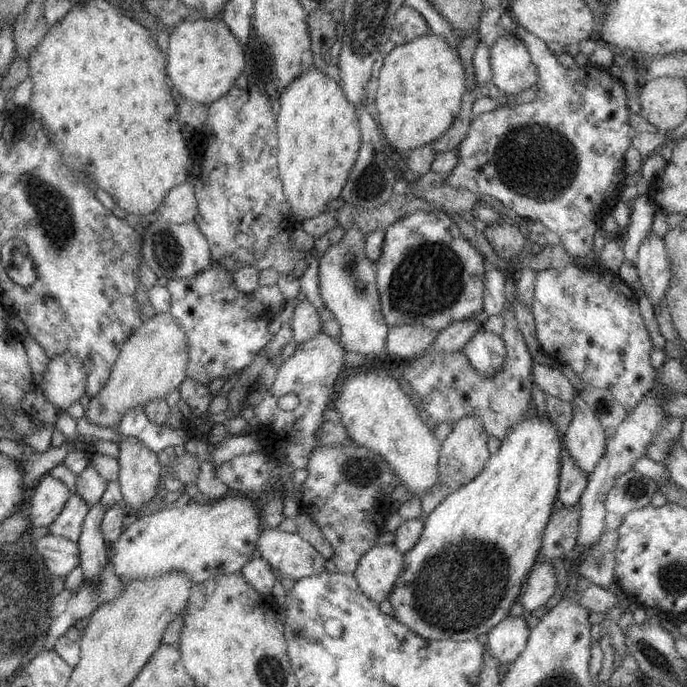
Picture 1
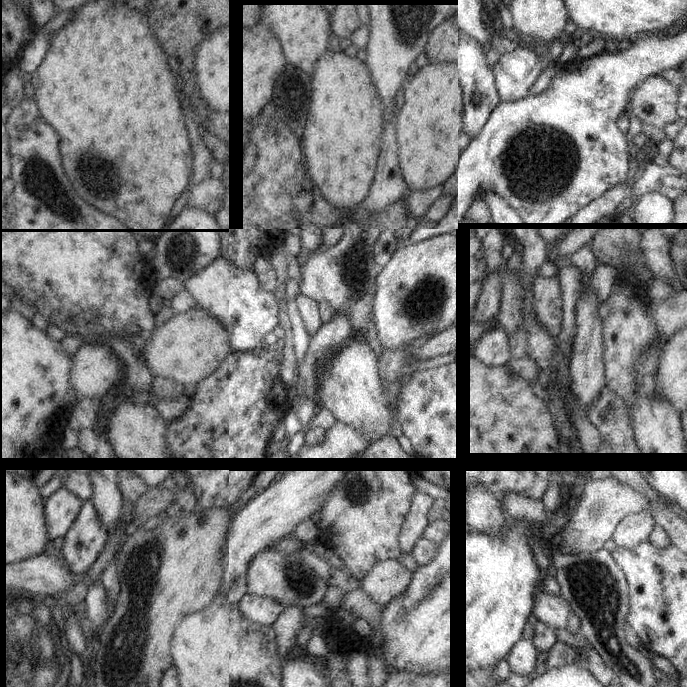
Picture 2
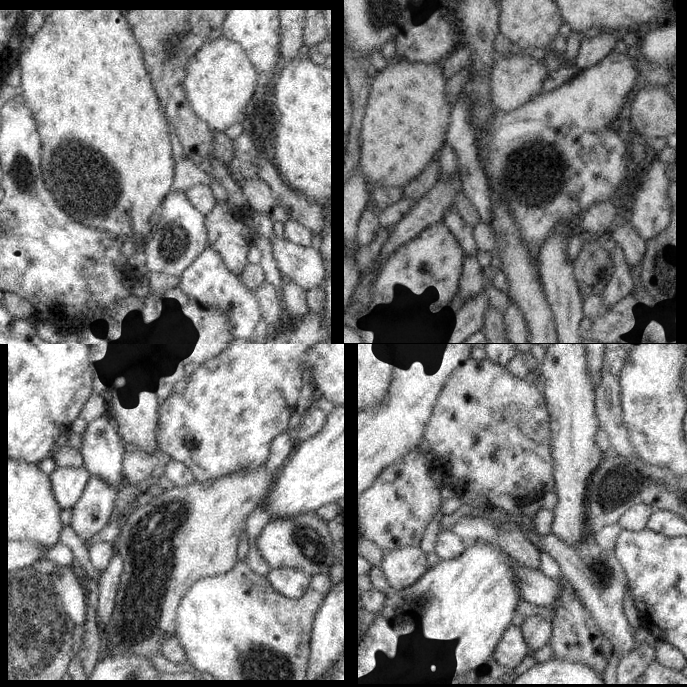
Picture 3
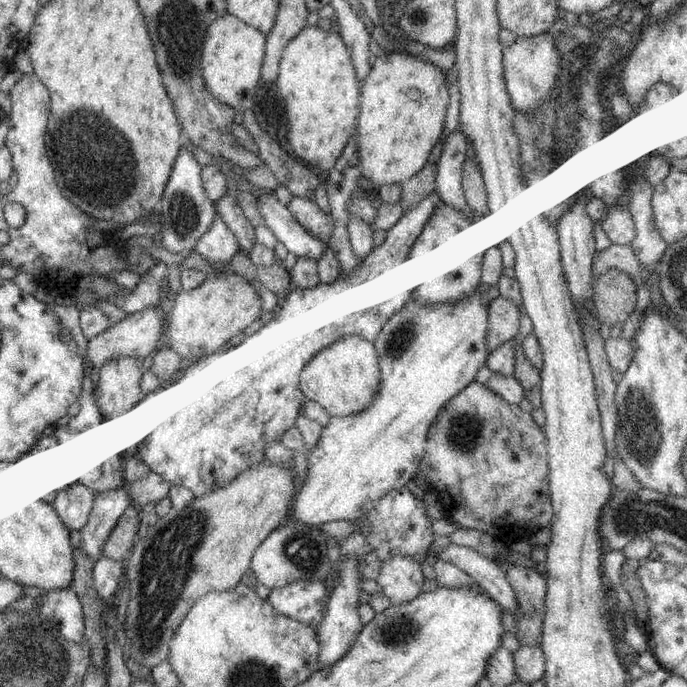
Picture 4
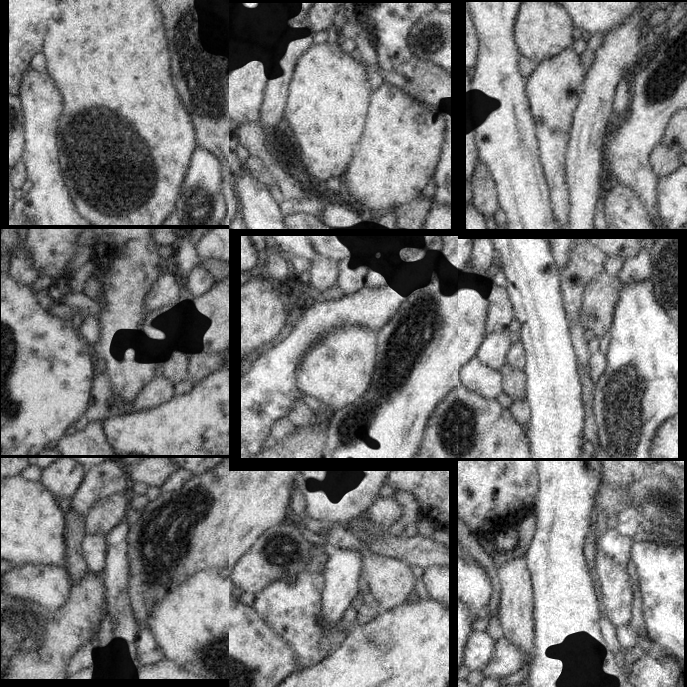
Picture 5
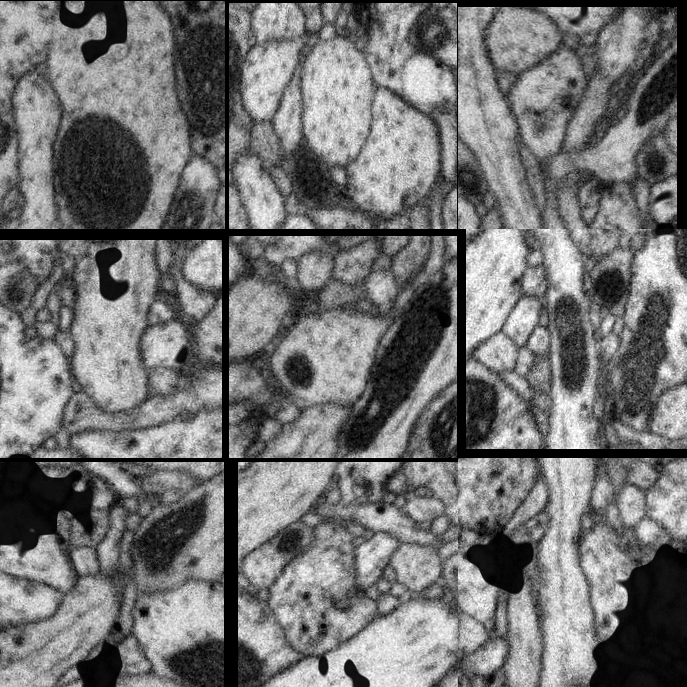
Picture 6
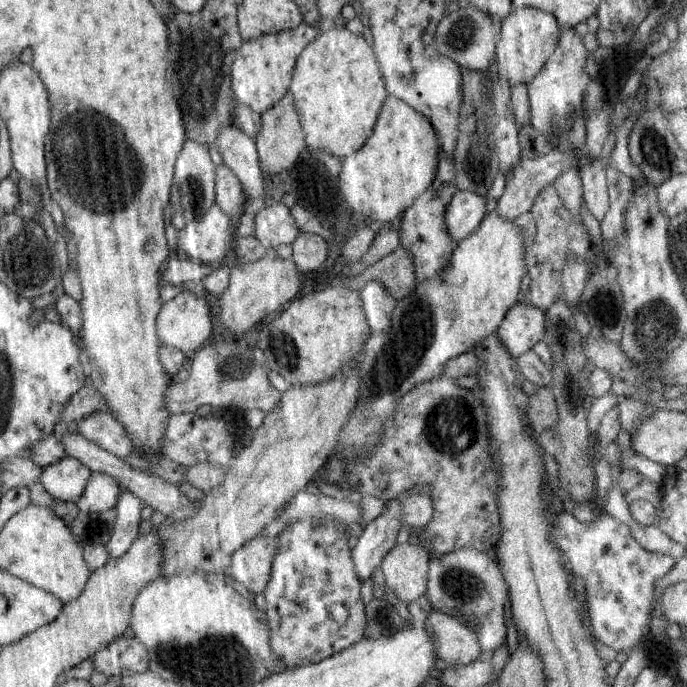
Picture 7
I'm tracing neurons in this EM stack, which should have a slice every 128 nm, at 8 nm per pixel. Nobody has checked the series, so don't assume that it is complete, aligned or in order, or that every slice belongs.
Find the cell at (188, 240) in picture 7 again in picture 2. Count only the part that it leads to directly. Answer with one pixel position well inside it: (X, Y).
(235, 298)

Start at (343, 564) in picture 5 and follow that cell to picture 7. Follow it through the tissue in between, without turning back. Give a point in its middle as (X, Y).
(378, 537)

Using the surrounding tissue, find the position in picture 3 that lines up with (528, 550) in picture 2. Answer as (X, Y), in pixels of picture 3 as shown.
(529, 536)

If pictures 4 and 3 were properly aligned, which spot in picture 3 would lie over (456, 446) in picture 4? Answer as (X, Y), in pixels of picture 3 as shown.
(460, 426)

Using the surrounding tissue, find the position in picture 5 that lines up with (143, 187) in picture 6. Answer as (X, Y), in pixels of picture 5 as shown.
(149, 171)

